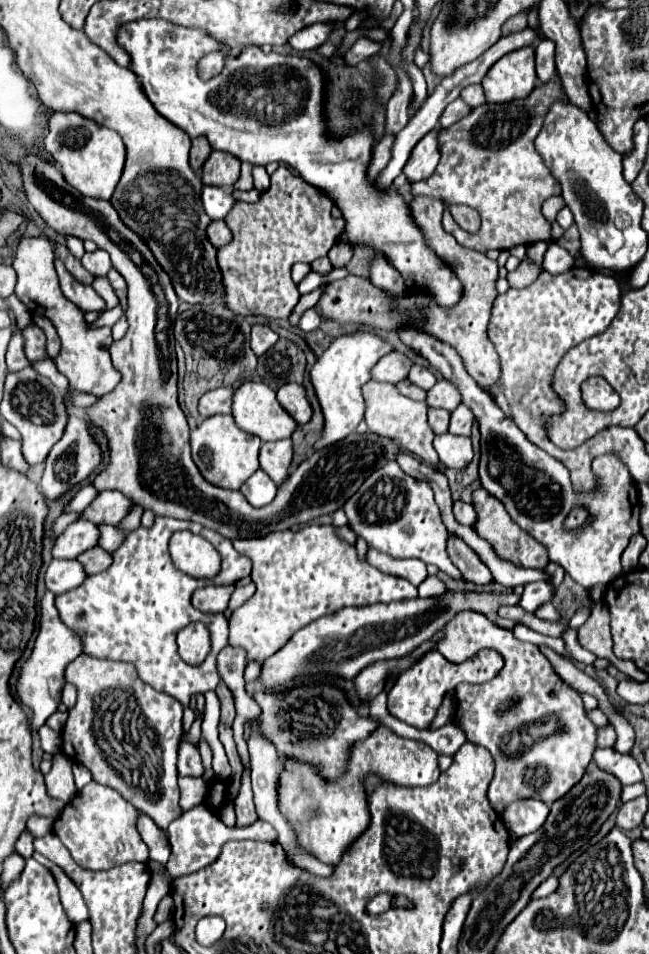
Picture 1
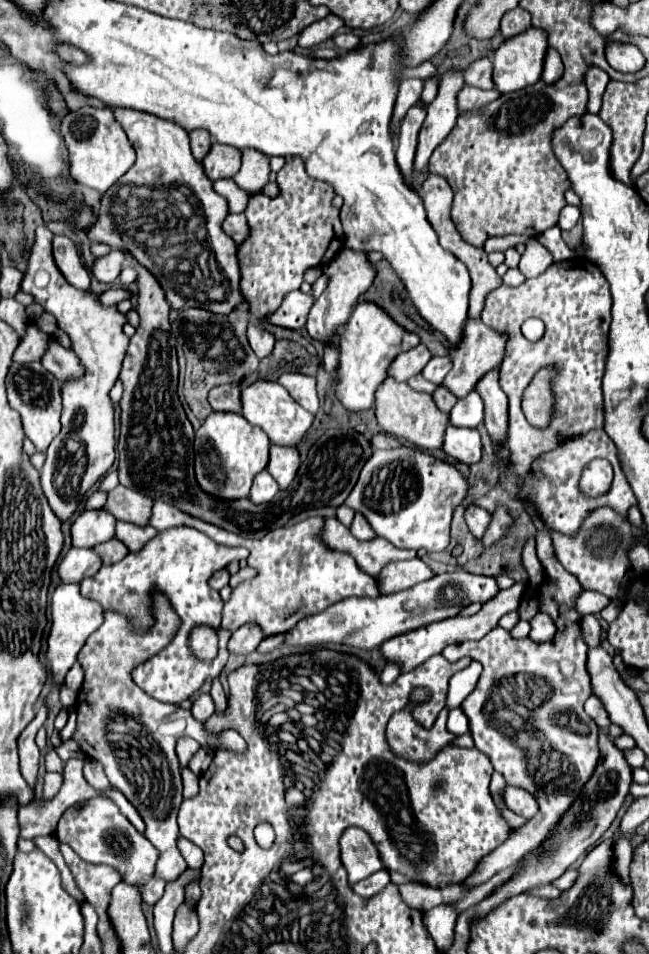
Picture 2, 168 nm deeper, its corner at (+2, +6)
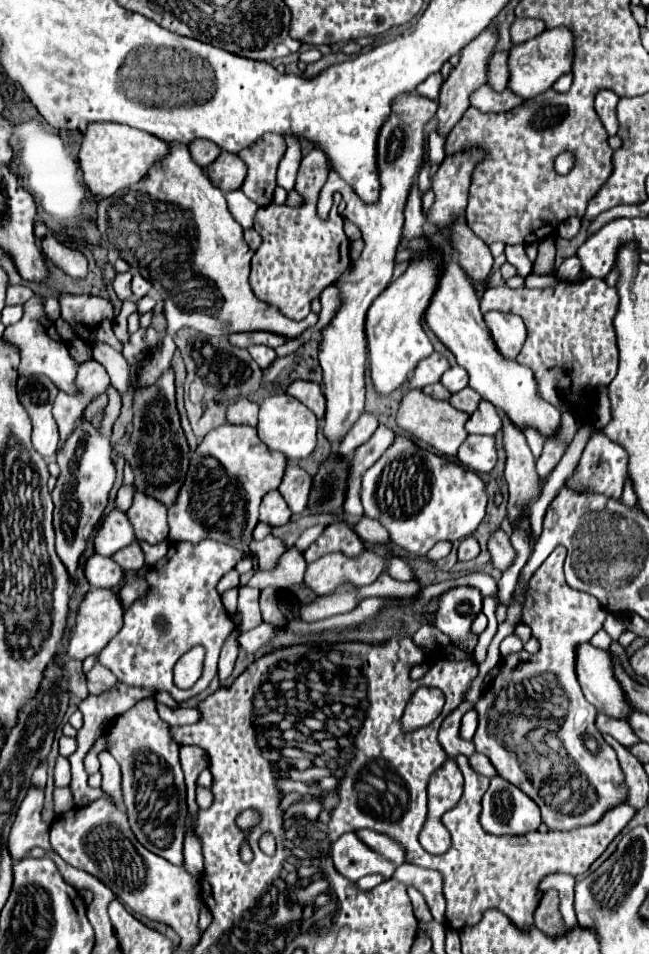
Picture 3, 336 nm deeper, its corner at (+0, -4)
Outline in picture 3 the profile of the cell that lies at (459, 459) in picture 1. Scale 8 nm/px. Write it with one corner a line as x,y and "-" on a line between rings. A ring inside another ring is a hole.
468,435
466,441
460,445
456,459
466,469
478,473
490,473
496,463
496,449
494,437
488,435

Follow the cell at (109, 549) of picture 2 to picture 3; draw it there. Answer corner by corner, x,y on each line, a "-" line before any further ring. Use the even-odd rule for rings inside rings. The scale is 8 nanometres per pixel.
134,541
134,543
130,543
128,547
124,547
124,549
120,549
120,551
116,551
114,555
112,555
112,559
126,571
126,569
142,569
144,567
144,559
142,559
144,555
142,555
142,551
140,551
140,545

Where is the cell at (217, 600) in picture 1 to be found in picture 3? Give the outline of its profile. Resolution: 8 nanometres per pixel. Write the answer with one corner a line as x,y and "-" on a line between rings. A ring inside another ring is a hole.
232,569
228,575
224,575
222,579
220,579
220,583
218,583
218,593
224,593
224,591
228,591
228,589
234,589
234,587
238,587
240,583
238,583
238,573

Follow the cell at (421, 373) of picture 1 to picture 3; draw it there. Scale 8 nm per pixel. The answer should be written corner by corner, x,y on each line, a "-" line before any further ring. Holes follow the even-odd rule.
450,367
450,369
442,375
440,383
442,383
450,393
456,393
456,391
460,391
460,389
464,389
464,387
468,385
468,375
466,375
466,371
464,371
462,367

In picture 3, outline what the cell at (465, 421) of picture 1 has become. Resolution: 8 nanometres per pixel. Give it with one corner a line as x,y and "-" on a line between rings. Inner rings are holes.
486,399
480,401
478,409
466,421
466,431
468,433
494,435
496,431
500,431
500,427
502,427
502,419
498,415
498,409

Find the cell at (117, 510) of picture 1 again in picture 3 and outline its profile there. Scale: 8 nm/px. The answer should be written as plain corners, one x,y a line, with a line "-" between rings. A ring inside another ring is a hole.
136,491
126,515
138,539
144,539
146,543
160,543
168,537
166,507
156,503
156,499
148,499
148,495
140,495

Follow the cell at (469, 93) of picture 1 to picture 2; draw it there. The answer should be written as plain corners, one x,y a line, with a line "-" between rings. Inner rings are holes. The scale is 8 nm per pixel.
482,57
476,59
464,73
466,83
480,87
480,89
494,89
494,79
492,79
492,59

